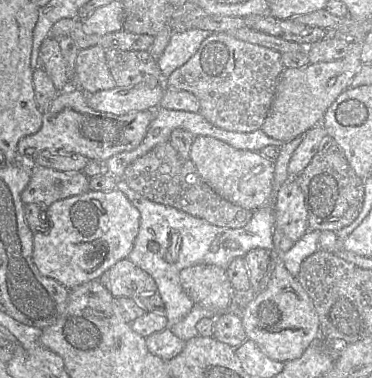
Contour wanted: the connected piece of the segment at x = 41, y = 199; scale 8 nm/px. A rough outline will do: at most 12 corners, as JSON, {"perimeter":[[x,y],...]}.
{"perimeter":[[30,164],[23,204],[47,208],[90,190],[83,171]]}

